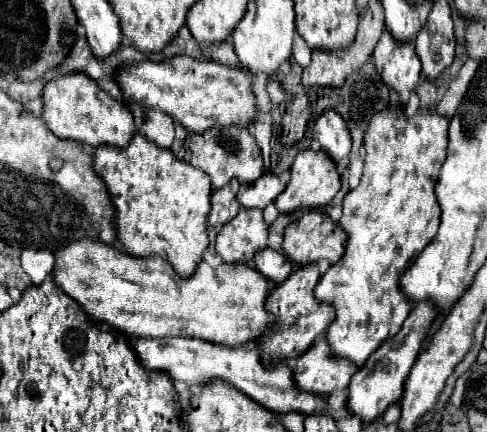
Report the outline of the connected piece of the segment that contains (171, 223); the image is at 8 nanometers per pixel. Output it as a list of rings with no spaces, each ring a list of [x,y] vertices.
[[[137,134],[127,148],[99,146],[95,172],[105,180],[117,208],[117,240],[131,256],[161,256],[181,278],[195,274],[209,246],[207,216],[211,210],[211,182],[203,170],[177,160],[171,150],[159,148]]]

